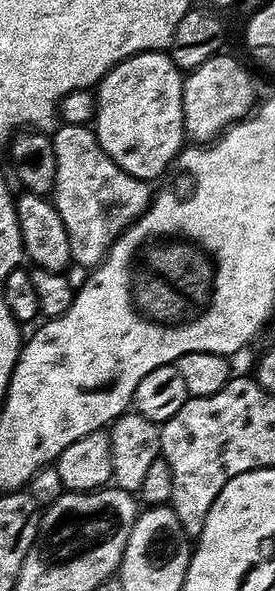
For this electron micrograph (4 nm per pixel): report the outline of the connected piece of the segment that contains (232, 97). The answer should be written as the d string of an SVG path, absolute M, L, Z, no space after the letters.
M218 53L203 61L203 65L199 65L184 76L181 84L185 133L190 140L201 145L216 139L234 123L241 122L255 107L253 83L249 80L244 65L225 54Z

